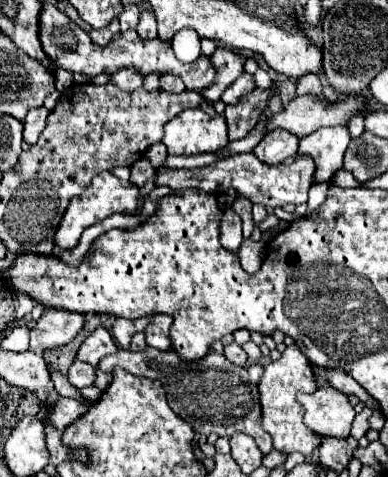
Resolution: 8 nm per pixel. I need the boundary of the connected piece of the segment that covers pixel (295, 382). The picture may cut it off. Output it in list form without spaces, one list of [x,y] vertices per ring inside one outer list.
[[[291,345],[283,351],[281,359],[265,365],[263,377],[259,381],[259,401],[261,401],[261,425],[273,439],[273,449],[281,453],[301,453],[311,455],[319,445],[319,435],[303,425],[303,409],[297,403],[299,393],[313,393],[317,389],[315,375],[311,371],[309,359],[299,351],[297,345]]]

